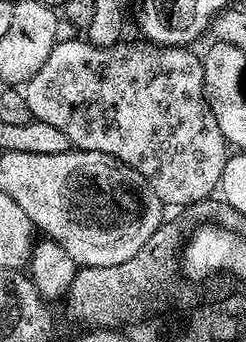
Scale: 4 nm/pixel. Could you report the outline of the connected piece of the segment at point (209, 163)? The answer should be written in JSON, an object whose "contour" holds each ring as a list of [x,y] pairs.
{"contour":[[[77,37],[70,41],[57,41],[54,49],[50,49],[50,57],[46,57],[46,65],[34,73],[27,83],[23,84],[22,92],[30,107],[30,113],[33,119],[46,121],[46,125],[54,125],[54,129],[62,129],[66,133],[69,144],[73,148],[82,151],[101,151],[126,165],[130,165],[154,189],[154,193],[160,199],[160,202],[169,208],[183,209],[192,203],[197,203],[203,199],[209,198],[220,186],[220,178],[230,156],[230,144],[222,137],[222,129],[218,129],[218,121],[214,121],[214,113],[208,104],[208,98],[204,95],[204,64],[199,54],[188,51],[187,46],[161,47],[159,43],[150,43],[139,41],[140,43],[128,43],[121,41],[112,47],[95,47],[93,43],[88,42],[87,38]]]}

